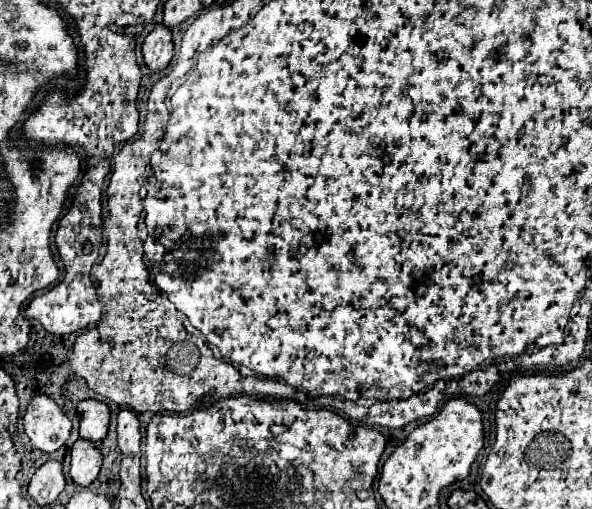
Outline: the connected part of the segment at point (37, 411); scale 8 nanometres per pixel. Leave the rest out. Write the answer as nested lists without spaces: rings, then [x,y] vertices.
[[[41,395],[31,399],[27,405],[23,415],[23,429],[33,447],[45,453],[53,453],[69,439],[71,421],[51,397]]]

